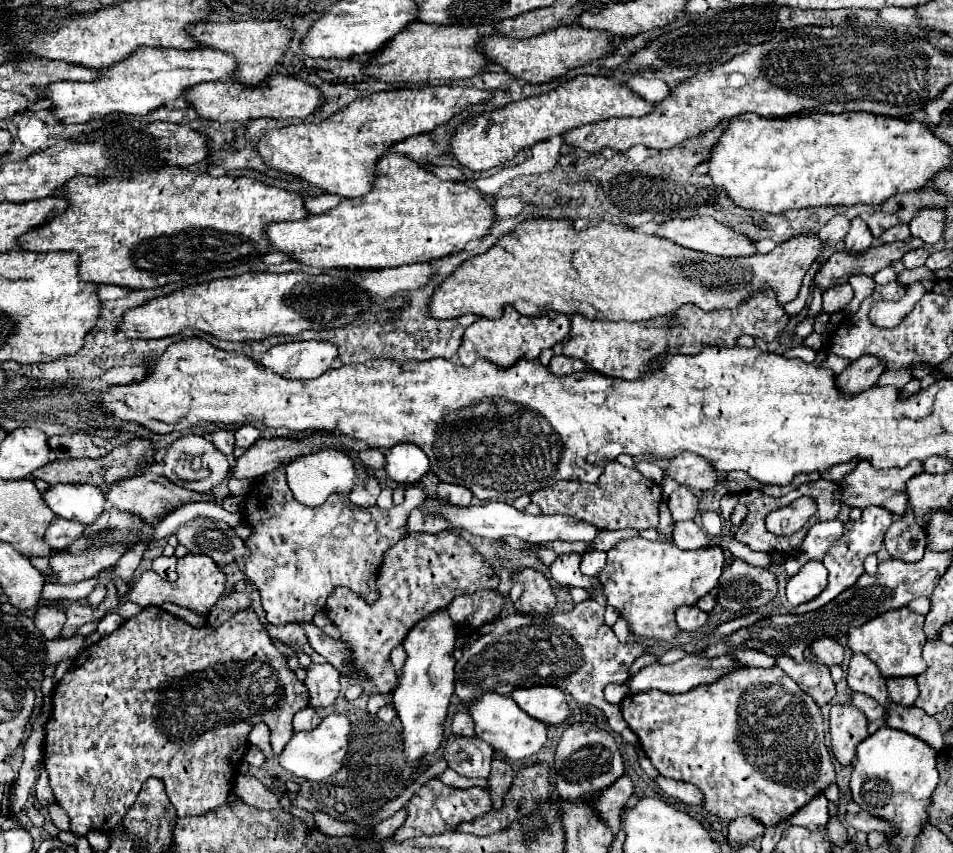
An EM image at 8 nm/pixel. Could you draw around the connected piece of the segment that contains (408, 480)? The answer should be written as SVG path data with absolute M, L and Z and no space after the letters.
M395 444L385 452L385 470L399 484L417 484L429 472L429 458L415 444Z

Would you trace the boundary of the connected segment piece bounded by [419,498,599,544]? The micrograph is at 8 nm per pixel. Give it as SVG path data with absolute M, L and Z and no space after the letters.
M425 500L425 504L421 504L419 508L429 510L437 516L443 516L445 520L449 520L451 528L455 530L467 530L475 536L483 536L483 538L491 538L491 540L499 540L505 536L517 536L521 540L539 544L539 542L591 542L595 540L595 536L599 534L597 528L591 528L591 524L579 524L577 520L571 520L569 516L529 516L523 514L519 510L515 510L509 504L503 502L485 502L479 506L469 506L469 508L455 508L455 506L441 506L435 500Z

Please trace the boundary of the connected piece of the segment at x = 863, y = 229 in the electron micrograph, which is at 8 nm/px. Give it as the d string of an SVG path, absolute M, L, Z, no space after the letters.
M861 218L851 220L851 228L849 228L849 232L847 232L845 240L843 240L845 250L849 254L861 254L871 246L871 240L873 240L873 236L871 236L867 224Z

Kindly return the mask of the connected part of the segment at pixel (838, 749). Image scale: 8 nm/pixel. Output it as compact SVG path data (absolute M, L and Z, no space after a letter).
M835 704L831 706L831 748L835 758L849 766L855 758L857 746L869 736L867 718L859 708L851 704Z

